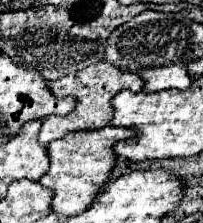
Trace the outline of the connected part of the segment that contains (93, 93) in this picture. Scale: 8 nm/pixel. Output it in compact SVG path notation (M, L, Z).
M98 62L94 66L88 66L88 68L80 70L80 72L76 72L76 74L68 74L64 78L56 80L56 82L50 82L48 88L58 98L74 96L76 98L76 108L66 116L50 116L50 118L42 120L42 128L40 128L40 134L38 134L38 142L42 146L50 144L56 138L64 138L68 132L74 132L74 130L94 130L94 128L106 126L110 122L110 118L112 118L110 100L114 98L114 94L118 94L120 90L140 92L142 90L142 78L132 74L132 72L114 68L108 62Z

